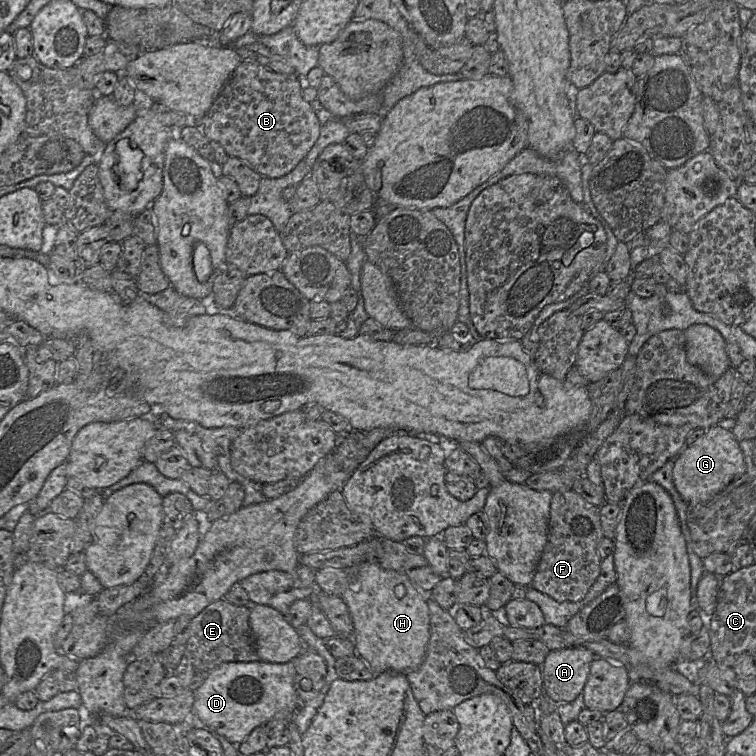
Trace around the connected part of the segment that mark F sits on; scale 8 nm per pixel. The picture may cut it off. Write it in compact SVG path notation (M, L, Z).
M572 489L553 493L547 542L530 586L557 602L582 600L600 574L602 559L599 556L599 545L603 537L599 507L590 504Z

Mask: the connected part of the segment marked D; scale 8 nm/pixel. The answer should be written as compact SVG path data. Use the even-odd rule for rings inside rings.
M293 661L286 663L226 662L216 667L194 692L194 714L213 733L240 744L251 731L266 724L281 710L297 713Z

